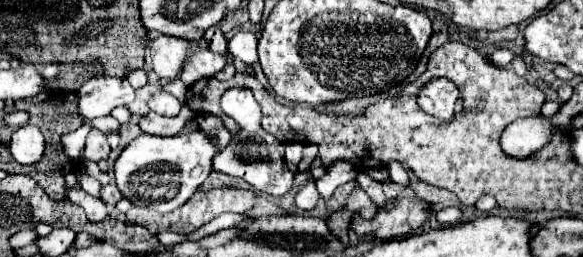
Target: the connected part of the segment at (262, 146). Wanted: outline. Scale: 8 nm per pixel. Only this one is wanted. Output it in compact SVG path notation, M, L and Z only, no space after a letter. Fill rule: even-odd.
M239 87L227 89L221 95L221 111L239 125L239 131L237 131L237 135L231 135L231 143L213 157L213 169L227 173L231 177L241 177L247 183L251 183L257 191L273 195L273 197L287 193L291 189L291 181L295 175L289 171L289 167L285 163L283 143L277 141L267 131L263 131L261 107L255 101L251 89L239 89Z

